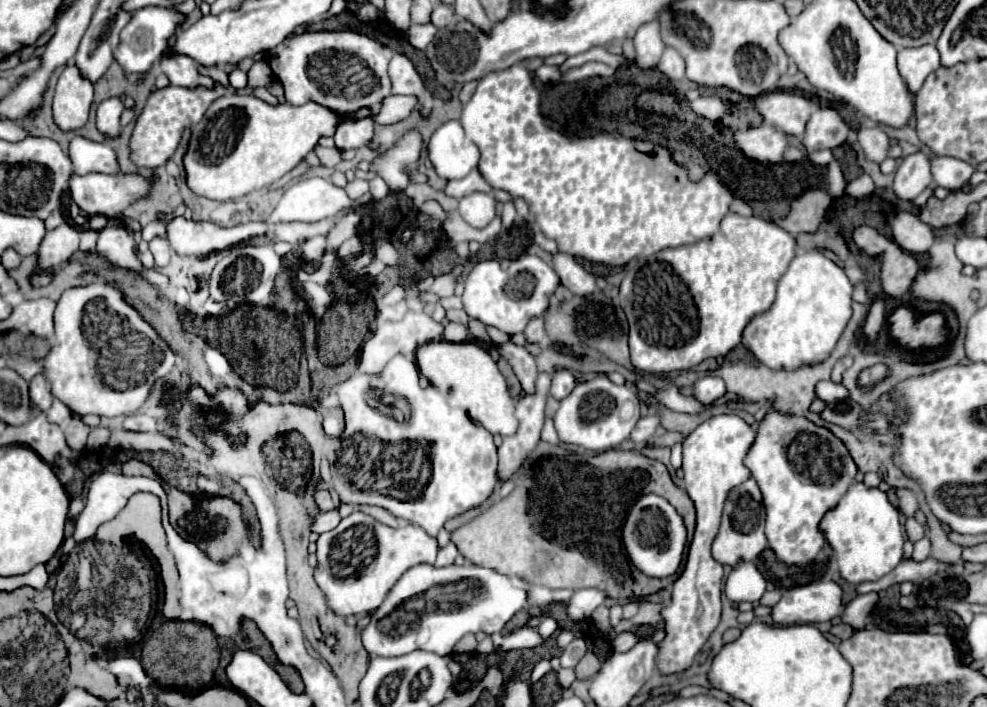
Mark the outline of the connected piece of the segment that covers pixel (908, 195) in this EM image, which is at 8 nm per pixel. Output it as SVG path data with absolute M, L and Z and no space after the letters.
M917 151L913 155L907 155L897 173L895 173L895 181L893 181L893 191L899 199L911 201L915 199L921 191L925 191L929 185L933 183L933 175L931 175L931 165L929 165L929 157L923 151Z

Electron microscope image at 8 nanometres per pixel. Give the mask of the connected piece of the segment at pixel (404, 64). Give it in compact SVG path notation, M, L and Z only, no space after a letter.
M395 53L391 63L389 63L389 77L391 77L391 83L393 83L393 95L413 95L417 97L417 111L421 113L423 119L429 119L431 117L431 103L429 103L429 97L431 93L427 91L421 75L417 73L417 69L413 67L413 63L401 55L401 53Z

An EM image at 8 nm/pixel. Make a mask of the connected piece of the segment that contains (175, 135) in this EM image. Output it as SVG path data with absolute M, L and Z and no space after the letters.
M217 81L211 89L203 87L203 85L193 87L193 89L167 85L165 89L153 91L145 109L143 109L143 113L139 115L135 131L131 135L131 151L133 151L131 157L133 157L133 161L139 167L159 167L159 165L163 165L173 155L173 151L177 149L185 125L197 123L203 117L203 113L207 111L207 107L225 93L227 93L227 89Z

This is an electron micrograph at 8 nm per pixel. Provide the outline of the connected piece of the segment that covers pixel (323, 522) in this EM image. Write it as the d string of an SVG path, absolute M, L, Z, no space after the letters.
M335 509L333 511L317 511L317 515L311 517L311 529L315 533L323 533L323 531L333 529L339 521L341 521L341 517Z

